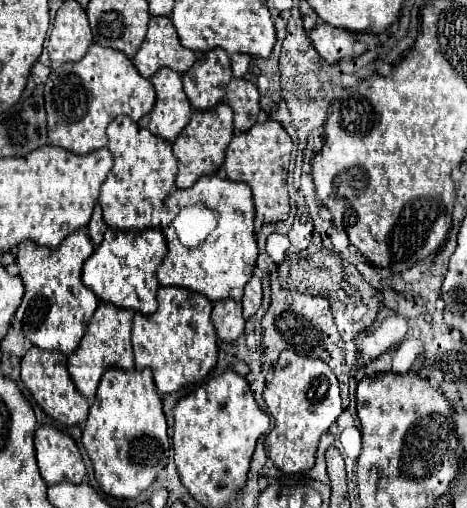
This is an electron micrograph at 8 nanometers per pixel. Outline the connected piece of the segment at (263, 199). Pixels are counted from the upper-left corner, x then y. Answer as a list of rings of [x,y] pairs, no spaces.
[[[274,119],[256,123],[248,131],[236,131],[226,149],[224,169],[228,173],[228,179],[250,185],[254,195],[256,219],[260,219],[262,223],[286,221],[290,213],[286,191],[286,163],[290,161],[290,153],[292,153],[292,139],[286,133],[286,129]]]

